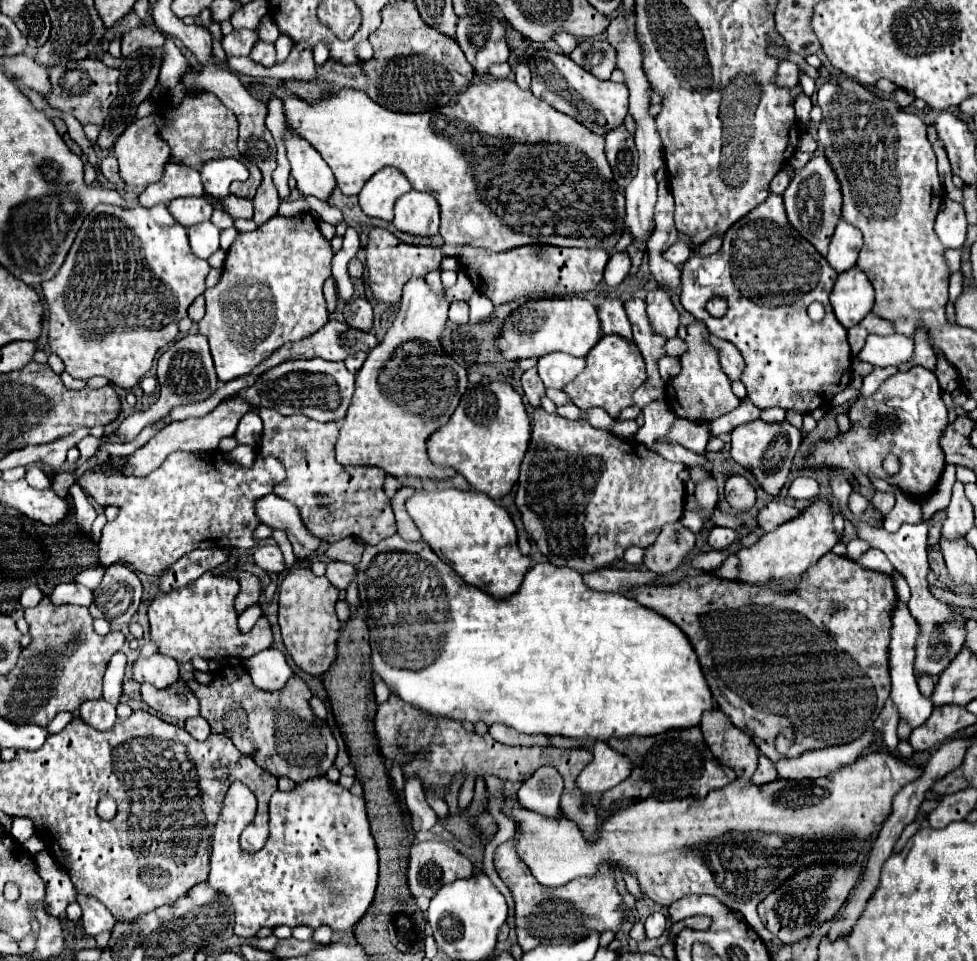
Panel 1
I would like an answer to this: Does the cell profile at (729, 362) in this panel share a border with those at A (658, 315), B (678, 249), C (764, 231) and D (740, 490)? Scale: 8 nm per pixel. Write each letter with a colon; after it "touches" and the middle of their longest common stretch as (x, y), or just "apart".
A: apart
B: apart
C: touches (737, 350)
D: apart

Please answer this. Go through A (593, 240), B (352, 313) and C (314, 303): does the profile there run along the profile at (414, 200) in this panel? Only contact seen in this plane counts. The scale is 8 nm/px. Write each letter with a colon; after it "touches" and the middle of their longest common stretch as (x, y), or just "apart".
A: touches (435, 200)
B: apart
C: apart

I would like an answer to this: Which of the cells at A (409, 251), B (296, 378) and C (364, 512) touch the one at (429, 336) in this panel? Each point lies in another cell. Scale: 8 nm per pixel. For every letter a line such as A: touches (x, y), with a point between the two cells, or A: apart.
A: touches (405, 283)
B: touches (351, 398)
C: touches (350, 464)

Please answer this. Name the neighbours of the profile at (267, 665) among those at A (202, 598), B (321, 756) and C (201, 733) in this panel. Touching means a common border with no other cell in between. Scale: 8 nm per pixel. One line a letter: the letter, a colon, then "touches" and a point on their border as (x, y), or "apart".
A: touches (256, 652)
B: touches (260, 688)
C: apart

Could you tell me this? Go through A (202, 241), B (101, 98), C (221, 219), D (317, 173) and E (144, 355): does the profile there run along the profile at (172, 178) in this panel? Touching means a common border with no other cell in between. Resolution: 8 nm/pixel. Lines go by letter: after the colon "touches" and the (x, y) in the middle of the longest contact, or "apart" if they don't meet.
A: apart
B: apart
C: apart
D: apart
E: touches (153, 205)

